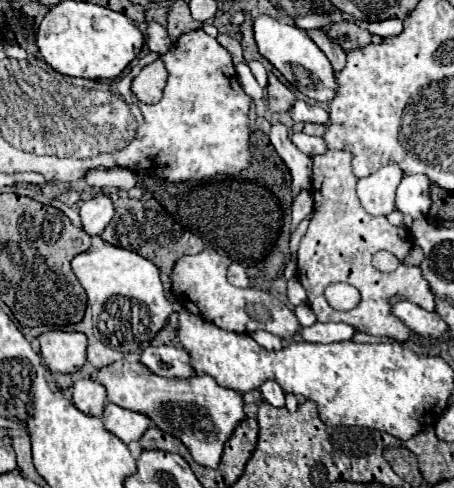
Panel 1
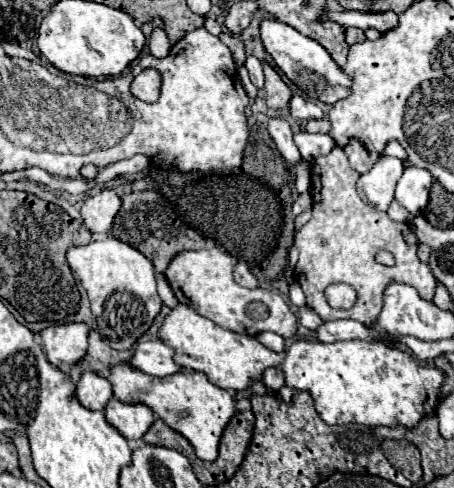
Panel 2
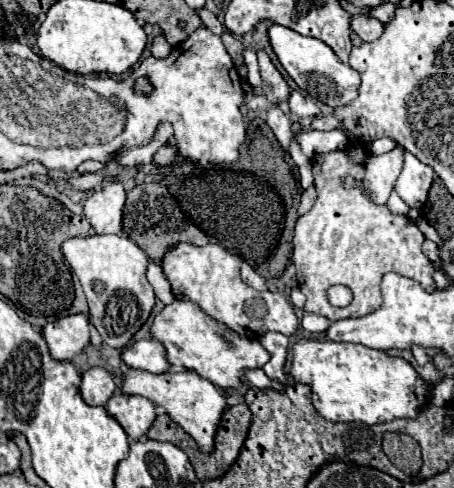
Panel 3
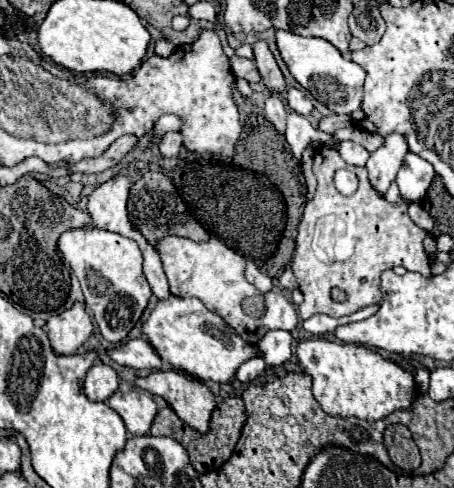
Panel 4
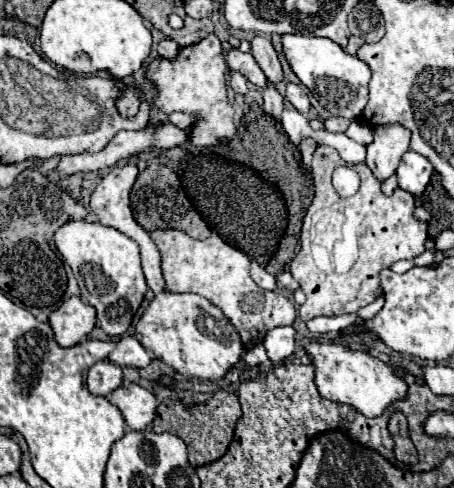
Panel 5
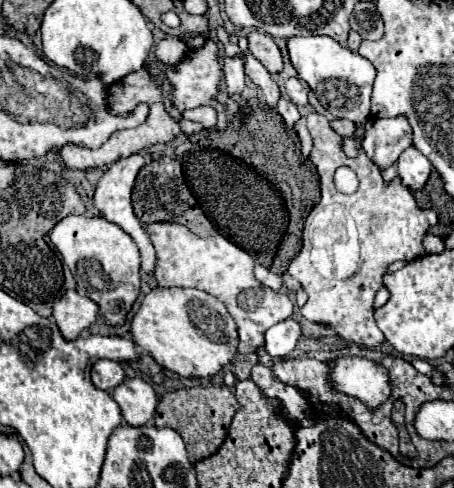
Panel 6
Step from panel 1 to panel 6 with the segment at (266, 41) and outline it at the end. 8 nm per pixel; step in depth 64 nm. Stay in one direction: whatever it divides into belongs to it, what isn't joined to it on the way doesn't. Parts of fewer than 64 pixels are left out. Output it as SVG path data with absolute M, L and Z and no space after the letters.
M292 36L288 38L288 56L298 76L314 90L318 102L334 118L346 118L354 124L364 124L370 118L368 108L376 70L358 52L340 46L330 36Z

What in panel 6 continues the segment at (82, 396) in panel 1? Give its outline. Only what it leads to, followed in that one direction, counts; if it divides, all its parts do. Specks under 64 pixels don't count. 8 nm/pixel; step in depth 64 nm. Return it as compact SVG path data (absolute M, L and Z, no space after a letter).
M98 360L90 370L90 378L98 390L110 392L112 388L124 382L124 370L114 360Z

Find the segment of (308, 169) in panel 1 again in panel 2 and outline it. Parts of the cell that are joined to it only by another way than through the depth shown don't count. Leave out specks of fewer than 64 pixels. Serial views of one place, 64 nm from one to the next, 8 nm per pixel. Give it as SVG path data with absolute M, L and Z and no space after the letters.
M270 118L270 122L268 122L268 132L270 132L276 148L280 150L282 158L284 158L288 164L296 166L298 162L306 162L306 160L300 156L296 144L294 144L294 140L292 140L290 124L288 124L284 118Z

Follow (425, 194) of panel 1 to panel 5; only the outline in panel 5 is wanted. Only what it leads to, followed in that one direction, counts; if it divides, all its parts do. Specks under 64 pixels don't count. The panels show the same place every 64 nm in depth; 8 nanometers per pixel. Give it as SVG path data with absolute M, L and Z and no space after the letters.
M408 150L404 154L404 158L396 170L398 186L402 190L410 192L412 196L420 196L426 190L432 174L434 174L434 166L414 150Z

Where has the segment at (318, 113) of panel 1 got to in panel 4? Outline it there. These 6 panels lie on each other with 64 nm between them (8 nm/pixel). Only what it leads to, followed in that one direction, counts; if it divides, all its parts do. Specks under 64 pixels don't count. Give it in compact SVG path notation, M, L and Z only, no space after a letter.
M288 88L288 102L290 102L290 108L302 116L308 116L314 110L314 106L304 96L304 92L300 92L296 88Z

